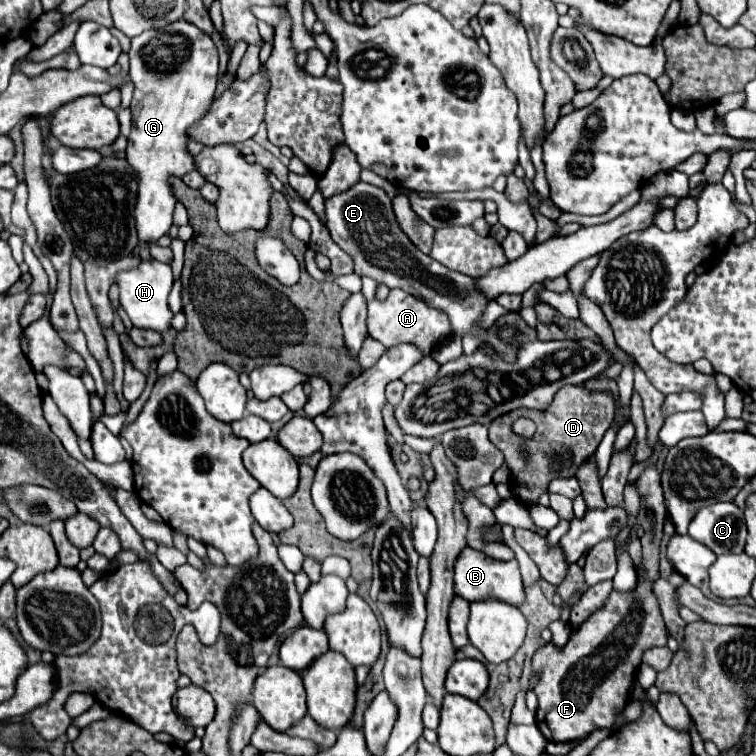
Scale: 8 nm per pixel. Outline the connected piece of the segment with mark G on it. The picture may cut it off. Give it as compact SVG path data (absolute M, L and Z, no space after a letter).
M179 19L169 27L143 31L131 39L129 77L135 85L131 115L133 129L127 145L127 161L139 173L139 195L135 205L139 241L157 241L173 225L177 199L171 193L169 177L183 177L195 169L187 153L187 129L205 115L215 97L219 57L213 39Z

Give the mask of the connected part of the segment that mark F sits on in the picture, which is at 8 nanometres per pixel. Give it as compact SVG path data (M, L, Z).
M649 465L643 469L643 473L637 477L637 491L639 497L645 505L645 519L641 521L643 527L643 537L641 537L641 567L643 567L643 577L637 577L637 585L631 593L621 593L621 591L611 591L605 607L597 609L589 619L573 633L569 643L559 651L557 647L551 647L547 643L541 647L535 657L533 657L533 667L541 671L541 679L535 687L535 695L539 699L539 709L537 709L537 727L545 735L547 741L573 741L579 735L589 735L591 731L597 729L609 729L615 723L615 715L625 709L625 705L631 701L631 687L637 675L637 669L641 665L641 657L647 649L651 647L665 647L667 645L667 629L661 617L659 601L653 593L653 583L659 579L659 545L663 539L663 525L667 519L667 509L663 501L663 491L659 483L659 471L655 465Z

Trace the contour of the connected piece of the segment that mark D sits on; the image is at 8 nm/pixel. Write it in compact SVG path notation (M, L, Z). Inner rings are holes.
M565 385L565 387L561 387L561 389L559 389L559 391L557 391L557 395L555 395L555 399L553 399L553 403L551 403L551 407L549 407L549 409L547 409L547 411L529 411L529 409L515 409L515 411L509 411L509 413L505 413L505 415L501 415L501 417L497 417L497 419L493 419L493 421L491 421L491 423L489 423L489 439L491 439L491 441L493 441L493 443L495 443L495 445L497 445L497 447L499 447L499 449L501 449L501 451L503 451L503 455L505 455L505 465L507 465L507 467L509 467L509 471L511 471L511 479L509 479L509 487L511 487L511 493L513 493L513 497L515 497L515 499L517 499L517 501L519 501L519 503L523 503L523 505L537 505L537 503L539 503L539 497L541 497L541 495L543 495L543 493L545 493L545 491L547 491L547 485L549 485L549 483L551 483L551 479L557 479L557 477L565 477L565 479L569 479L569 477L575 477L575 473L577 473L577 467L581 467L581 461L585 461L585 459L591 459L591 457L593 457L593 455L595 455L595 449L597 449L597 447L599 447L599 443L601 443L601 439L603 439L603 435L605 435L605 431L607 431L607 429L609 429L609 427L611 427L611 423L613 423L613 417L615 417L615 415L613 415L613 413L615 413L615 401L613 401L613 397L611 397L611 395L607 395L607 393L593 393L593 391L587 391L587 389L585 389L585 387L579 387L579 385ZM519 417L529 417L529 419L531 419L531 421L535 421L535 425L537 425L537 433L535 433L535 437L533 437L533 439L529 439L529 441L523 441L523 439L521 439L521 437L517 437L517 435L513 435L513 433L511 433L511 423L513 423L513 421L515 421L515 419L519 419Z

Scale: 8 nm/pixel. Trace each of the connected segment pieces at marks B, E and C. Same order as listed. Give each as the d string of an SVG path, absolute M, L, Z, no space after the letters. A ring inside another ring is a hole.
M465 547L459 555L459 559L455 561L455 593L461 595L467 601L481 601L485 597L497 597L505 603L511 605L519 605L525 599L525 591L523 591L523 583L521 583L521 573L519 573L519 563L515 559L511 561L497 561L487 557L481 551L475 551L471 547Z
M361 181L349 191L327 199L325 213L331 239L353 259L357 275L367 275L377 283L387 285L389 289L403 289L415 297L425 299L431 307L443 309L449 315L455 335L463 337L467 333L487 333L477 325L487 307L487 301L475 289L473 279L457 271L449 271L429 255L417 251L417 247L399 229L391 209L391 199L383 189Z
M733 503L709 505L693 517L689 535L707 545L715 555L741 553L747 539L743 511Z

